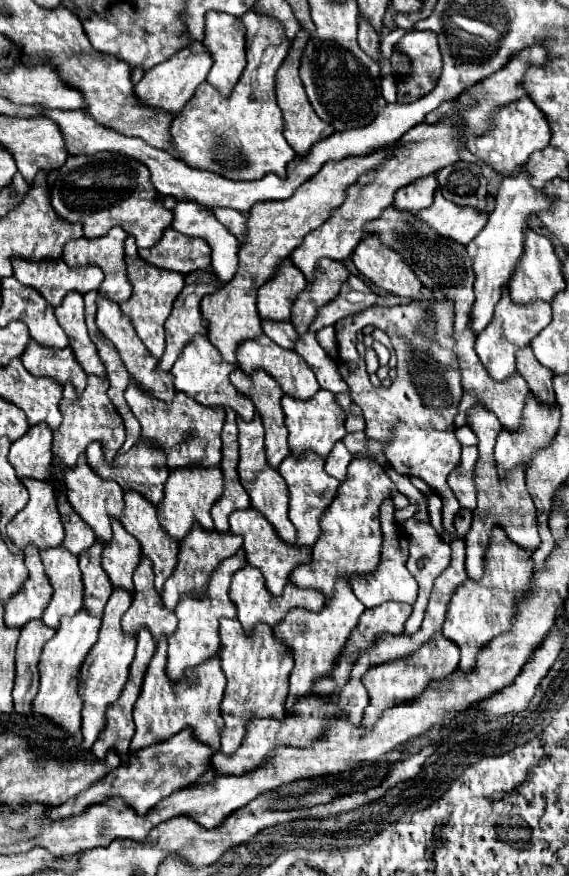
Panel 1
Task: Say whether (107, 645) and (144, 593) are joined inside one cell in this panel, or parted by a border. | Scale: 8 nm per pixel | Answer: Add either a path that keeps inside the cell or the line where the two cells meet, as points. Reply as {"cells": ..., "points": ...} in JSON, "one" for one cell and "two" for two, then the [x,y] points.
{"cells":"two","points":[[133,592],[132,604],[124,613],[121,624],[127,634],[137,634]]}

